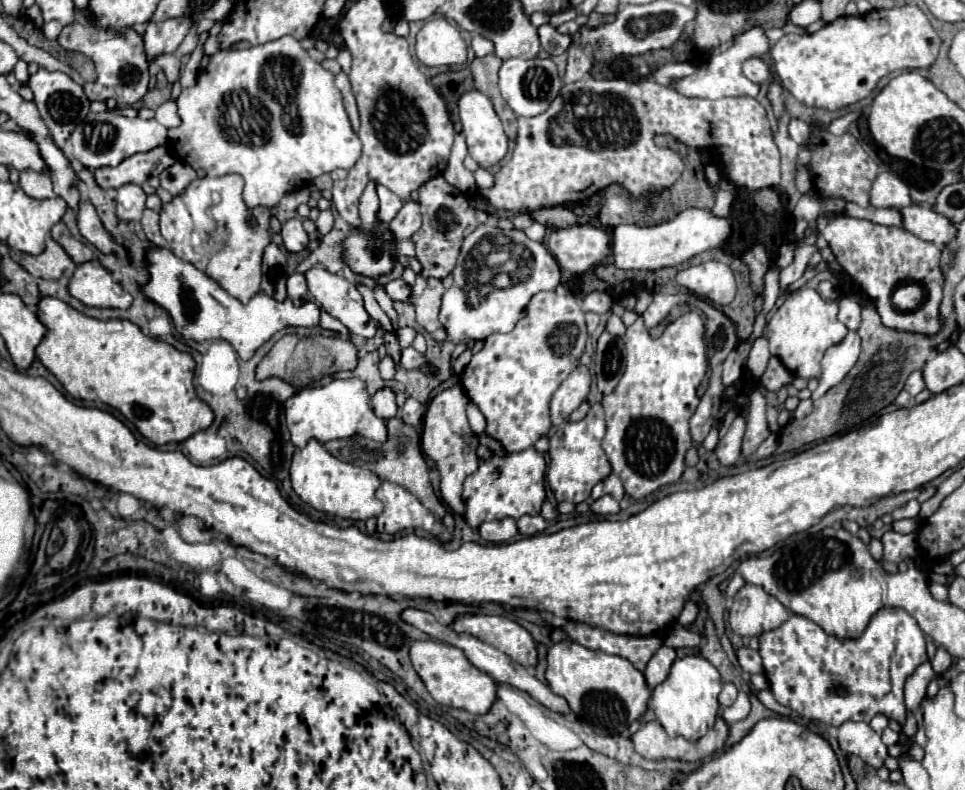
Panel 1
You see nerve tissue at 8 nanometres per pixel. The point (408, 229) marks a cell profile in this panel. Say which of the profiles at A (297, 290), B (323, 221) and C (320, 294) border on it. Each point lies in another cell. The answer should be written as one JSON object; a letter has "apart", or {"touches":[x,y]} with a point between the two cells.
{"A":"apart","B":"apart","C":"apart"}

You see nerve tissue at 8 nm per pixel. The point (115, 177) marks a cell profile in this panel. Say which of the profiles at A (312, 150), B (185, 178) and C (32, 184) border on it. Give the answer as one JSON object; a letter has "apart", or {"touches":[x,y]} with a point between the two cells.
{"A":{"touches":[172,152]},"B":{"touches":[167,167]},"C":"apart"}

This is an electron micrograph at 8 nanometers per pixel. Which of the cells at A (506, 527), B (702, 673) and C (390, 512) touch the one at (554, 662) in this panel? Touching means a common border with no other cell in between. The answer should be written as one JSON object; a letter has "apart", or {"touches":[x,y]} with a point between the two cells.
{"A":"apart","B":{"touches":[650,698]},"C":"apart"}

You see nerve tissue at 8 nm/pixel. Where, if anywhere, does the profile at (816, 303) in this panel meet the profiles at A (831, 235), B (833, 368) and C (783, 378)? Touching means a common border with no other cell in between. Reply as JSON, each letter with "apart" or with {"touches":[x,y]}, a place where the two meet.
{"A":"apart","B":{"touches":[825,352]},"C":{"touches":[783,364]}}

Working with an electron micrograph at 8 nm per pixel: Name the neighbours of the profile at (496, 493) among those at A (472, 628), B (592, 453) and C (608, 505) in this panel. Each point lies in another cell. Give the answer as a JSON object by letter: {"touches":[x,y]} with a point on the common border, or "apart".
{"A":"apart","B":{"touches":[546,467]},"C":"apart"}

